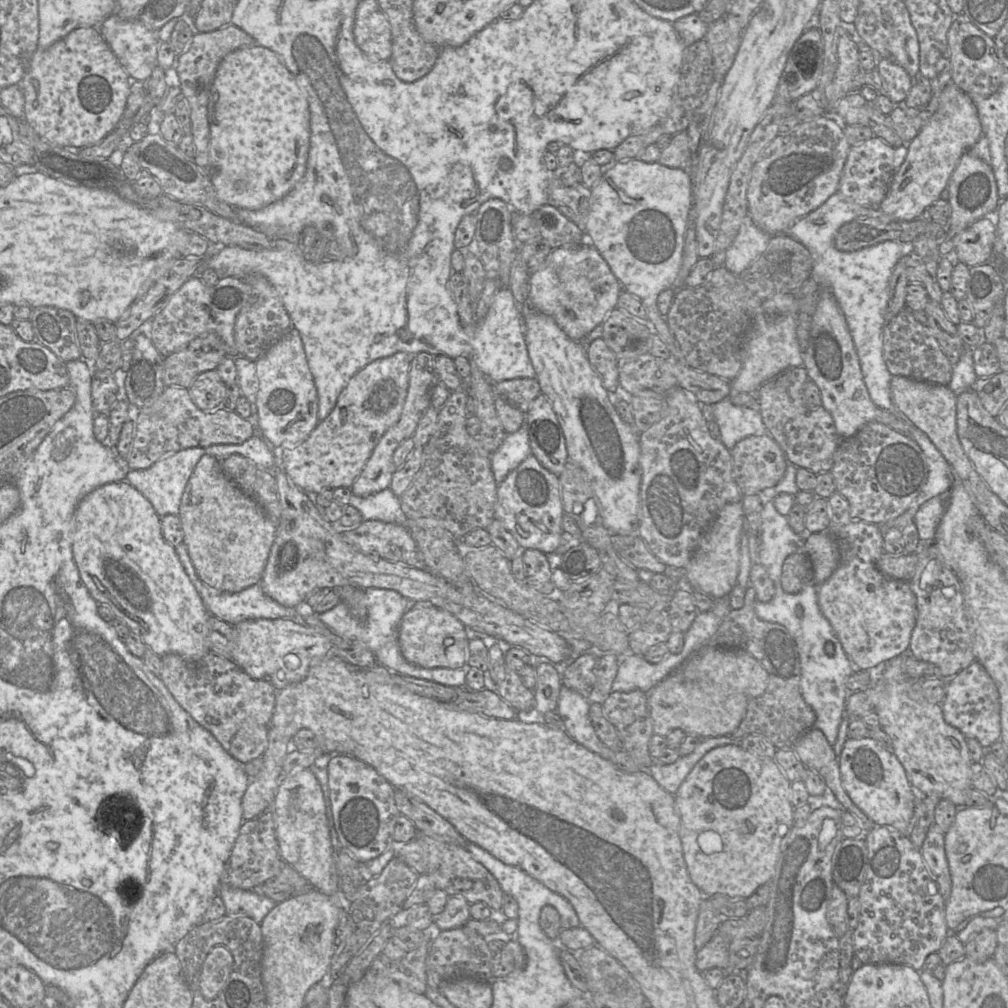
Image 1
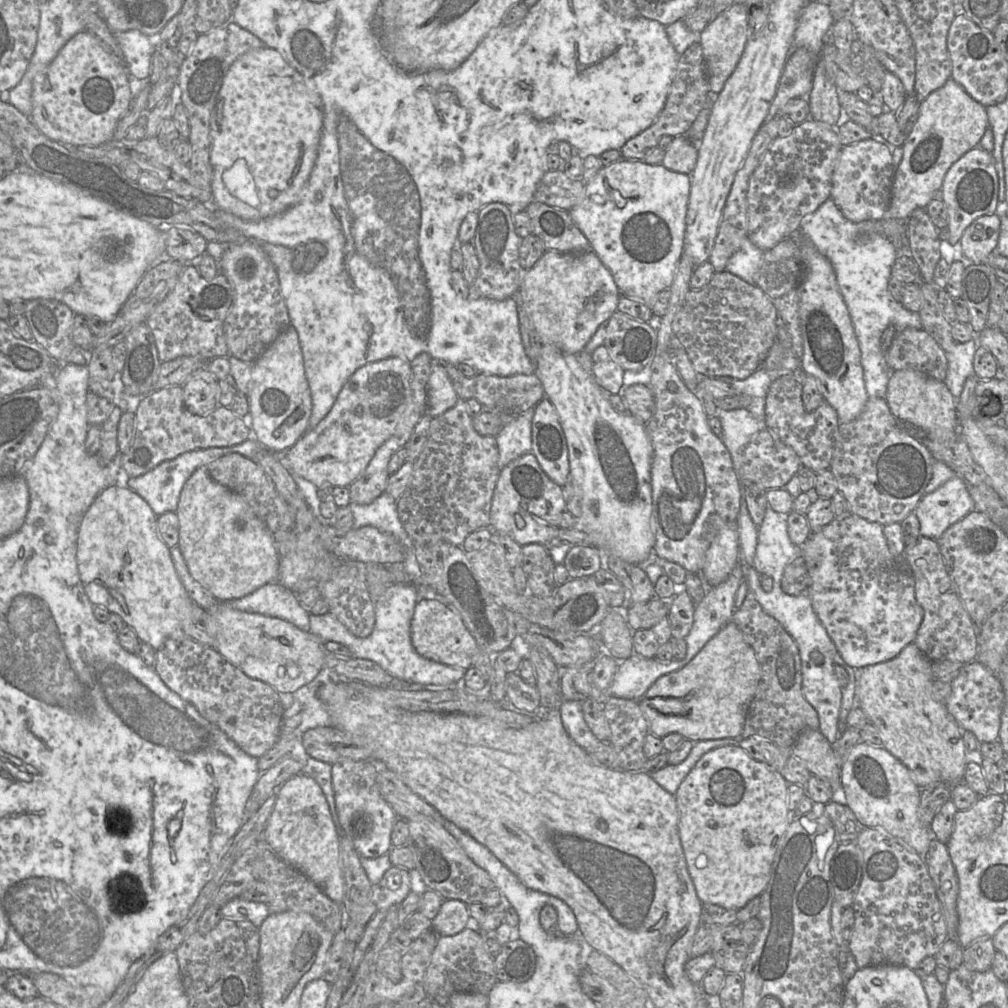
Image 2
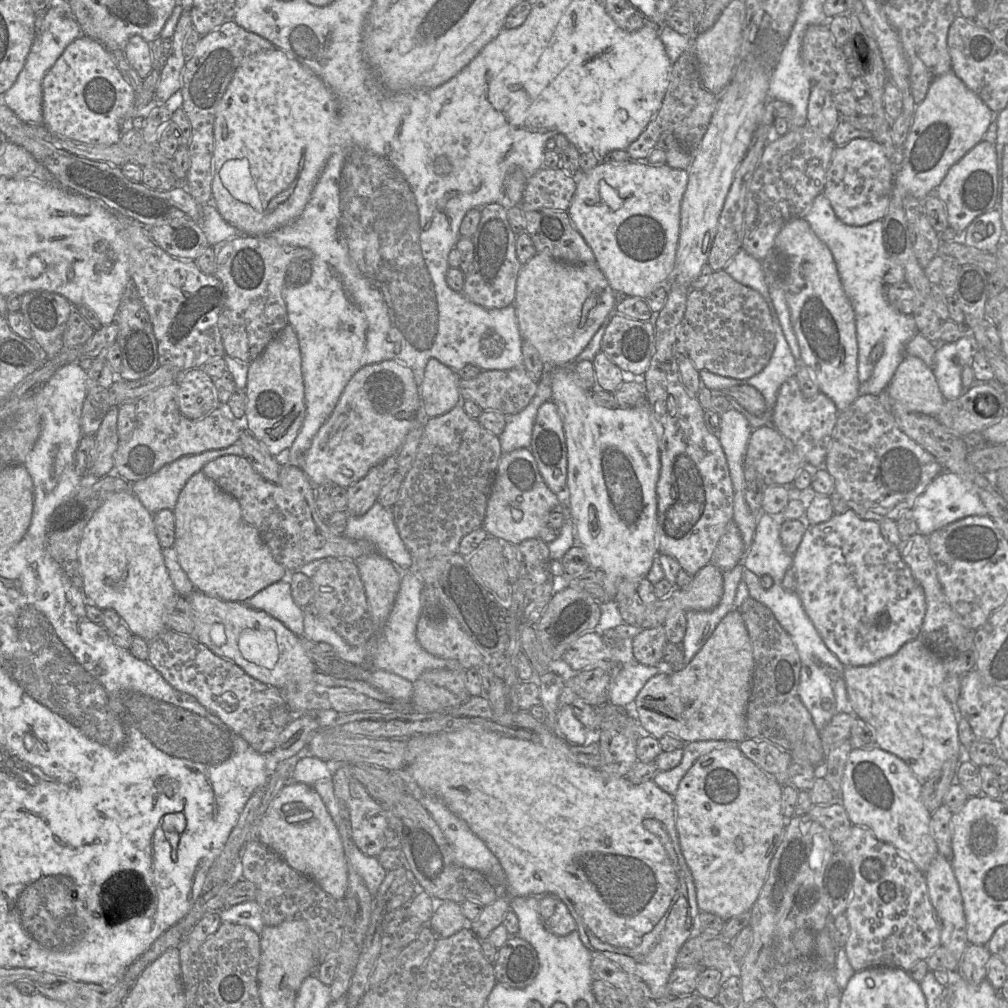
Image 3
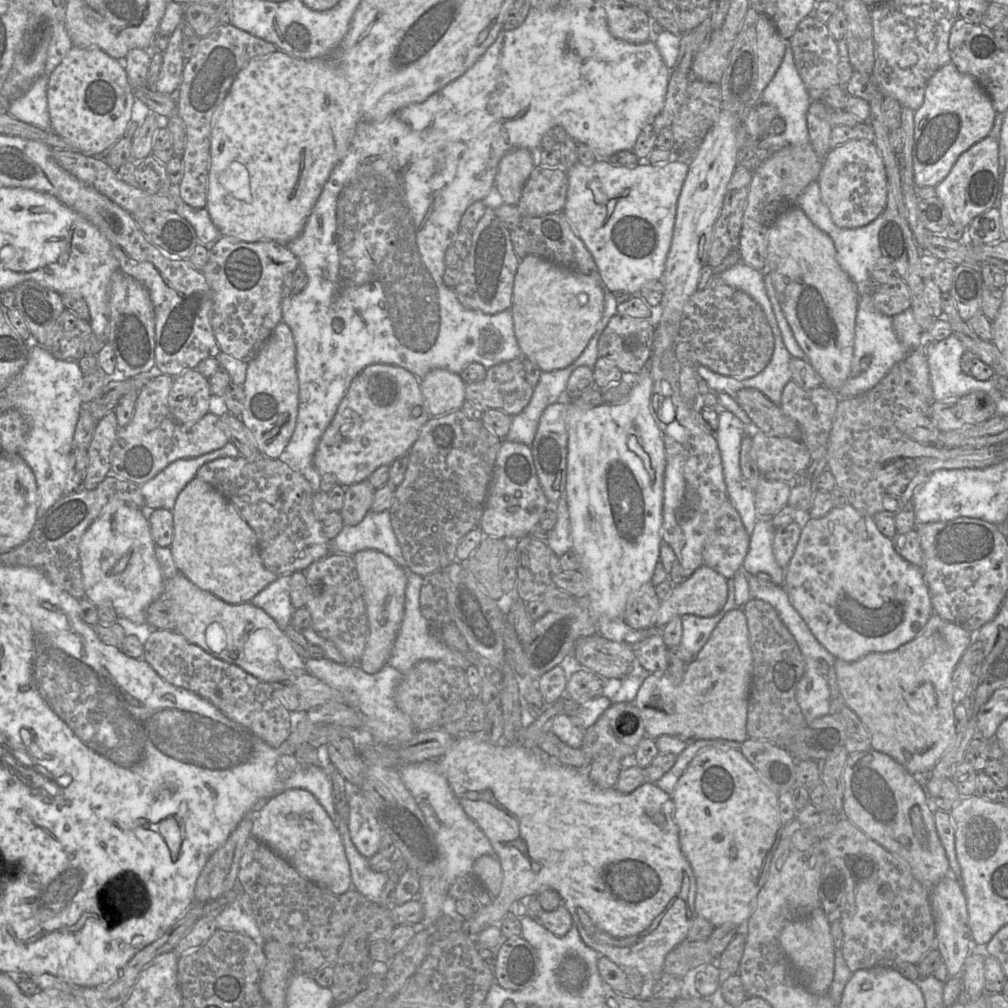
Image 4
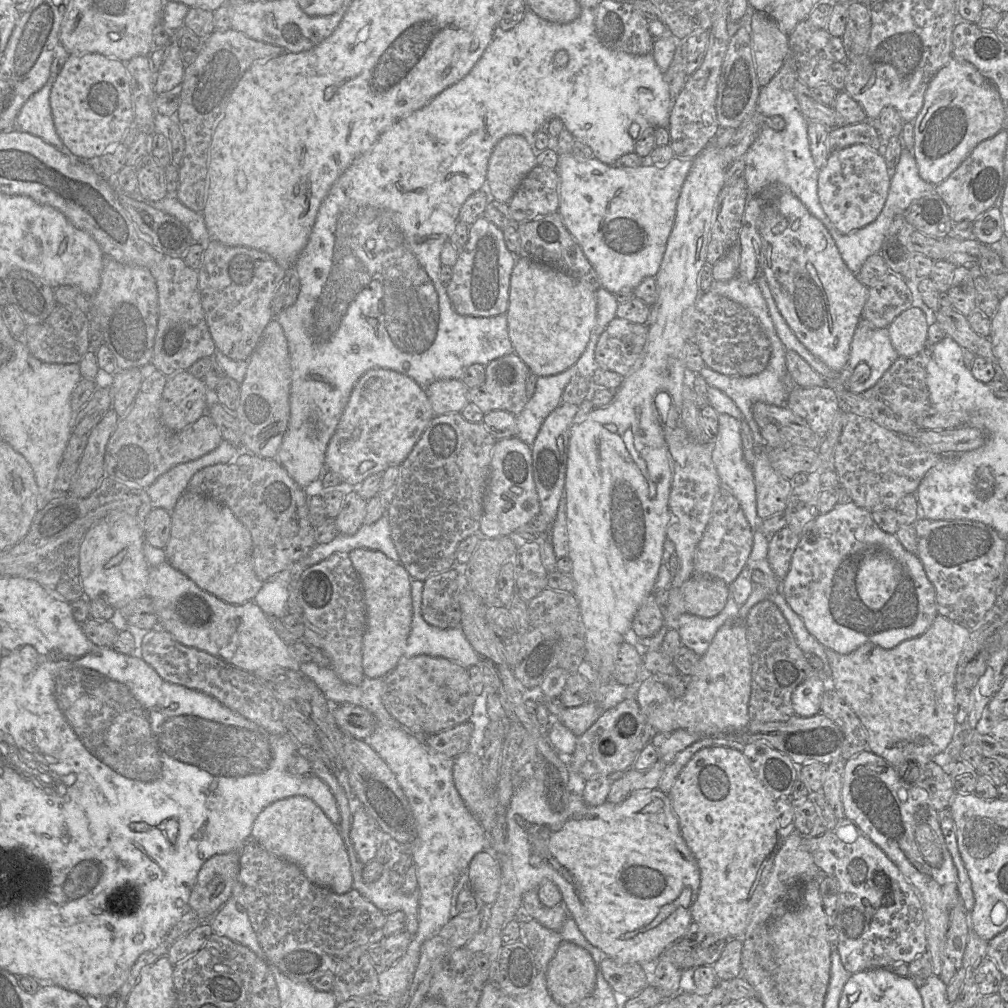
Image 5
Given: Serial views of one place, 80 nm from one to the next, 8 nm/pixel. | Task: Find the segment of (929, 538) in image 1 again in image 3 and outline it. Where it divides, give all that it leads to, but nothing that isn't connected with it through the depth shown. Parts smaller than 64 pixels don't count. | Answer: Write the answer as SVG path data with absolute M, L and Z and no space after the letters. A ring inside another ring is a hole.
M943 471L918 496L913 506L918 532L928 536L935 530L967 516L988 515L987 509L970 483L957 474Z

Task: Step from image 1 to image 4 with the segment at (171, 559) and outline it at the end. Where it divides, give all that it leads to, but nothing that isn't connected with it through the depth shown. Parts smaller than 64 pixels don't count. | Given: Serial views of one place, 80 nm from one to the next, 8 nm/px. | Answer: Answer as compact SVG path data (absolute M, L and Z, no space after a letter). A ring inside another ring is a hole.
M121 500L107 503L83 534L79 557L86 599L97 607L113 607L120 617L141 625L146 623L148 606L163 594L164 577L155 555L145 509Z

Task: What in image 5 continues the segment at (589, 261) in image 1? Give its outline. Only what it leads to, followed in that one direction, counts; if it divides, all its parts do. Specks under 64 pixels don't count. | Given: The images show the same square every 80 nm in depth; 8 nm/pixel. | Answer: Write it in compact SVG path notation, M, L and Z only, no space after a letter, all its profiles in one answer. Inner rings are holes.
M517 257L506 316L514 352L530 372L538 377L551 376L574 365L589 342L596 311L596 291L591 287L551 265Z

